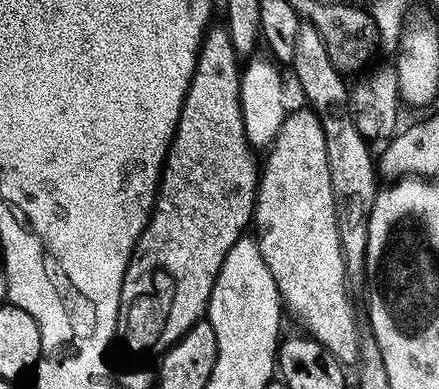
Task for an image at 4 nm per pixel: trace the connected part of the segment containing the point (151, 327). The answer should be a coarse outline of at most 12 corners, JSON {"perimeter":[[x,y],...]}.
{"perimeter":[[223,26],[205,34],[128,260],[115,338],[205,318],[256,209]]}

